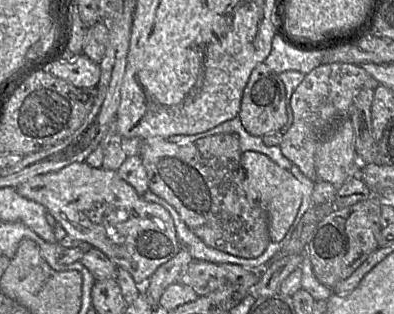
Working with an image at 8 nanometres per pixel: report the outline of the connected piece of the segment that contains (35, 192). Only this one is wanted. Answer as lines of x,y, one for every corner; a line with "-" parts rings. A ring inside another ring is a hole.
74,162
57,172
36,175
18,185
16,190
21,196
42,204
68,235
101,250
117,268
125,269
139,286
144,286
157,268
171,260
181,248
174,222
167,210
139,196
115,170

